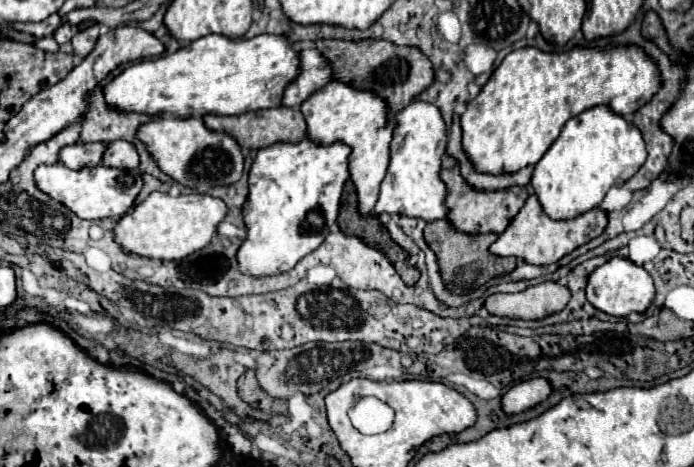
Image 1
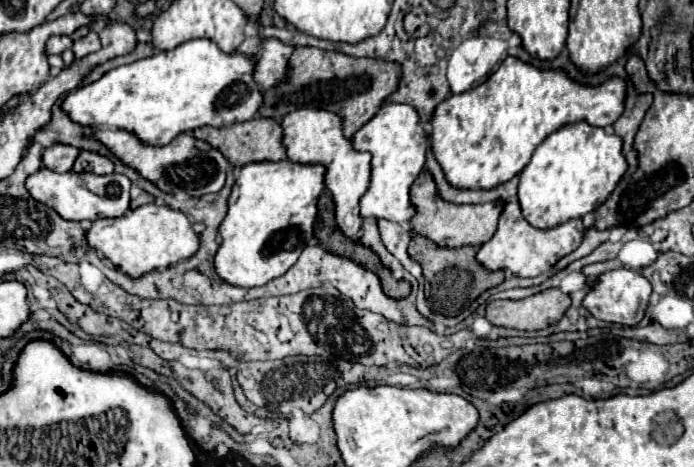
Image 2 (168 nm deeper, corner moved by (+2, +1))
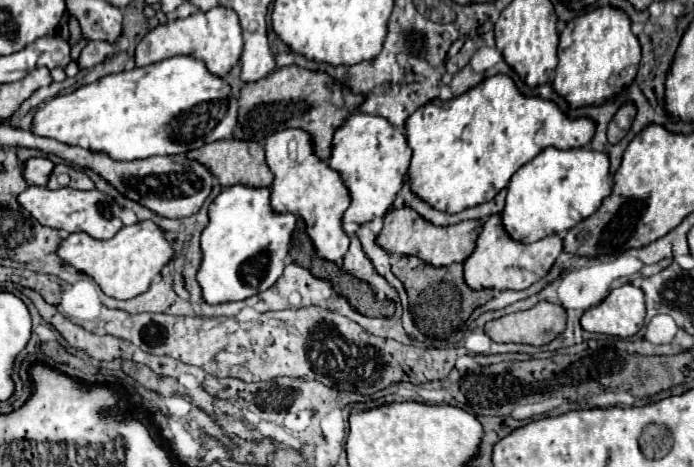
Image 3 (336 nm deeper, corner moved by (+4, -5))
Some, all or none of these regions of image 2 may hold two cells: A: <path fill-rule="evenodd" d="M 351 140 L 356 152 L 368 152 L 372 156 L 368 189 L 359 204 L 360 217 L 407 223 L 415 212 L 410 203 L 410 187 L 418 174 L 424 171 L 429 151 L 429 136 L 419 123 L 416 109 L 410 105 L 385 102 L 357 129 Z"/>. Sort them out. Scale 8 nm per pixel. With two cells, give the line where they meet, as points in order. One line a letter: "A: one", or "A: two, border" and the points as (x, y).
A: one

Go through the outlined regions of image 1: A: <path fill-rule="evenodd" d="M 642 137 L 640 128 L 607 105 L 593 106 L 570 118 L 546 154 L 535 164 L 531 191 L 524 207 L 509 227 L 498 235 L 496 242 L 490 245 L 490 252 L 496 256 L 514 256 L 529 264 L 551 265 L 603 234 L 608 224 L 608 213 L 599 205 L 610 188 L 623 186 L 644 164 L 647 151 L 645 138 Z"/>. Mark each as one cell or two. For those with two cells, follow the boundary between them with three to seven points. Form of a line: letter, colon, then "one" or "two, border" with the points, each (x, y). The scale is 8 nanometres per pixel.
A: two, border (530, 191), (537, 196), (541, 207), (553, 219), (569, 219), (594, 206), (598, 207)

